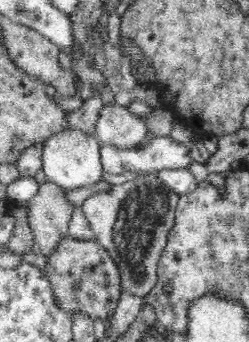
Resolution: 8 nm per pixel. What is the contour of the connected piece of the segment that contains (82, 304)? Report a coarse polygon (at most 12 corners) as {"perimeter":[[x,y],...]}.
{"perimeter":[[61,238],[49,252],[53,303],[107,320],[121,269],[97,240]]}

